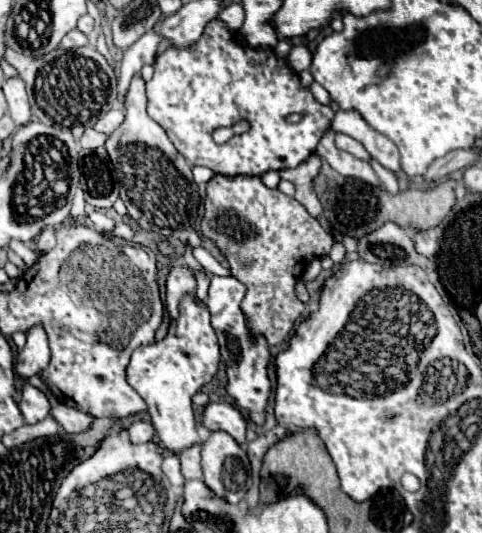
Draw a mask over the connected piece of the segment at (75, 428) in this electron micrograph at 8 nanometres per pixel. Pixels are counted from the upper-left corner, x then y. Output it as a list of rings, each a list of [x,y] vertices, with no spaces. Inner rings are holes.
[[[57,404],[53,410],[51,410],[51,416],[57,420],[57,424],[69,432],[69,434],[77,434],[77,432],[83,432],[89,428],[91,424],[91,416],[85,414],[85,412],[79,412],[71,406],[65,406],[65,404]]]

